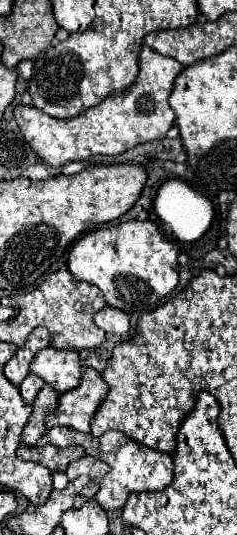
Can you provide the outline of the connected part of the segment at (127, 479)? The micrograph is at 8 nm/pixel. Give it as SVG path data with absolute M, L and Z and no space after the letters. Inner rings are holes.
M52 427L48 431L48 443L54 447L82 445L86 455L102 459L110 465L110 473L102 477L100 489L96 493L96 501L106 511L108 509L122 509L132 491L160 491L166 485L170 485L172 477L174 477L174 461L172 461L170 453L160 453L156 449L144 447L138 441L134 441L128 435L118 433L118 431L106 431L104 435L94 437L90 433L74 431L72 427Z

